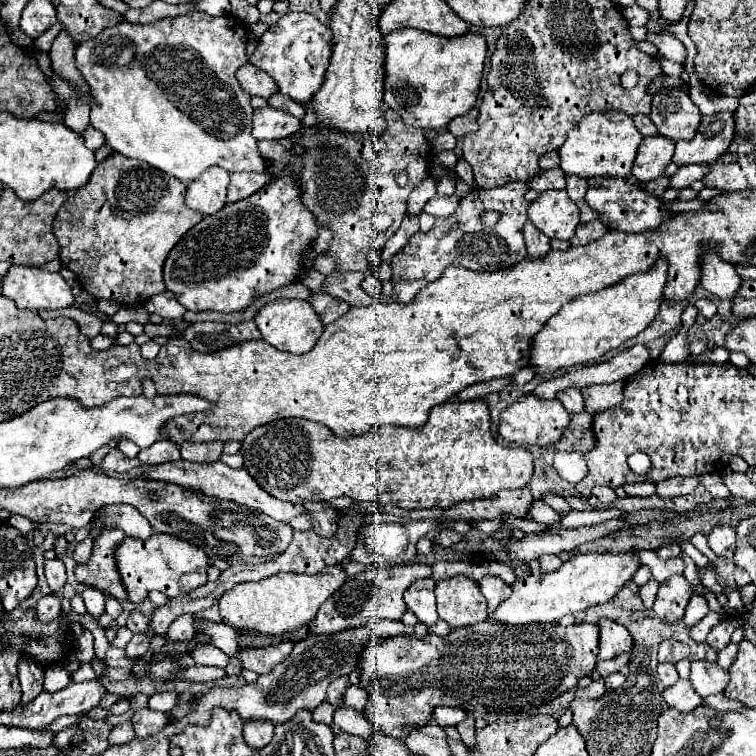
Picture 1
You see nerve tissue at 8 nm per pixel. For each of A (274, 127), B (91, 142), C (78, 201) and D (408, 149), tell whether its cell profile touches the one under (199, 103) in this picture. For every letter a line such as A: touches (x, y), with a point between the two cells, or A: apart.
A: touches (251, 127)
B: touches (100, 132)
C: touches (151, 165)
D: touches (260, 155)

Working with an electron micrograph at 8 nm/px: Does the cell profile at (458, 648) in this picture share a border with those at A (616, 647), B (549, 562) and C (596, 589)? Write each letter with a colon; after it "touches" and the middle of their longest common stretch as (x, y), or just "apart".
A: touches (598, 641)
B: apart
C: touches (521, 625)

